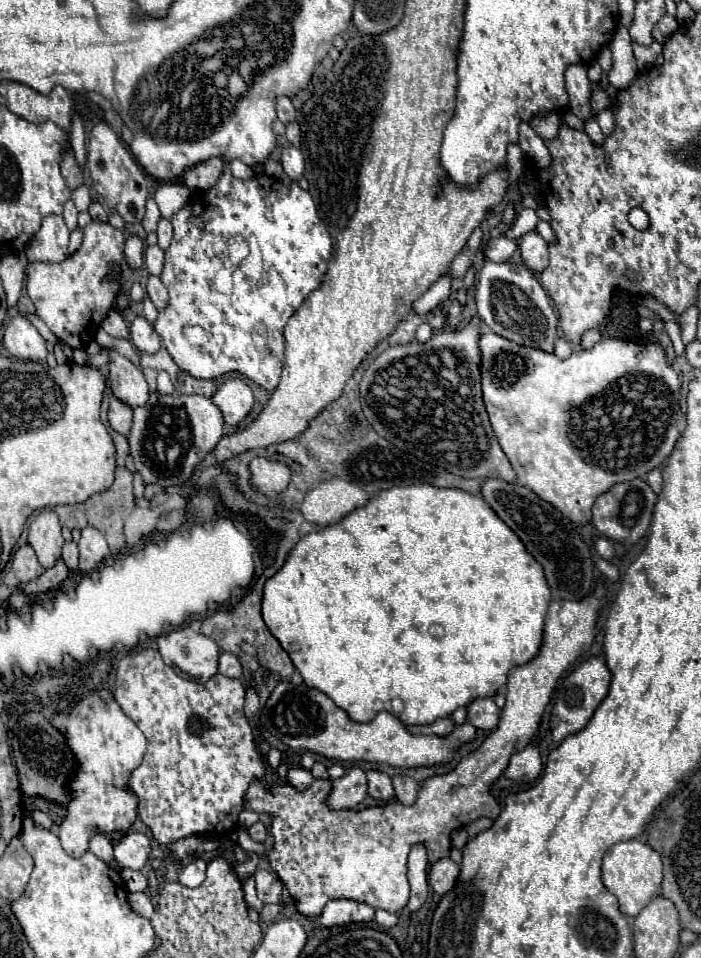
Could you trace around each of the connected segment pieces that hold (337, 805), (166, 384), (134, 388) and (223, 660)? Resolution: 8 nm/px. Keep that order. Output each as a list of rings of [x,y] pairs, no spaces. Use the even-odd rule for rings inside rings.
[[[353,767],[341,779],[335,779],[331,783],[331,793],[325,799],[325,805],[329,809],[355,809],[367,795],[367,777],[359,767]]]
[[[161,371],[159,375],[157,375],[157,393],[159,395],[167,395],[167,393],[173,393],[175,389],[173,389],[173,383],[171,383],[171,379],[169,379],[169,375],[165,373],[165,371]]]
[[[109,351],[109,383],[111,393],[131,407],[147,403],[149,389],[141,369],[137,369],[125,355]]]
[[[221,653],[221,657],[219,657],[219,673],[225,675],[225,677],[241,677],[243,667],[241,667],[241,661],[237,659],[237,655]]]

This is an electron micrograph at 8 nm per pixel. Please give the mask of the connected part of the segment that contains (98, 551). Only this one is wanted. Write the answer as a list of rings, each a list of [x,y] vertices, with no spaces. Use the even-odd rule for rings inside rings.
[[[85,527],[79,539],[79,569],[87,573],[105,557],[109,557],[109,547],[103,533],[95,527]]]

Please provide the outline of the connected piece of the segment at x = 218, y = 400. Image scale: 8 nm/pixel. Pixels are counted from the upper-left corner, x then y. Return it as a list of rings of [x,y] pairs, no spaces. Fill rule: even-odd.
[[[233,377],[233,379],[227,379],[215,391],[211,401],[223,413],[225,425],[235,429],[249,415],[249,411],[253,407],[253,391],[245,381],[241,381],[239,377]]]

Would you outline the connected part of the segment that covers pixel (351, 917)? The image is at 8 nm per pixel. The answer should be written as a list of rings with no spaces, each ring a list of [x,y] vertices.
[[[331,899],[323,913],[317,917],[317,923],[321,927],[335,927],[335,925],[347,925],[347,923],[359,923],[359,921],[371,921],[375,917],[375,911],[359,901],[351,899]]]

